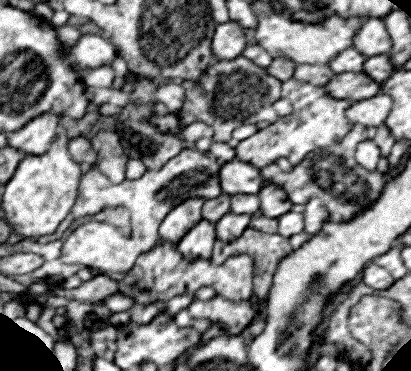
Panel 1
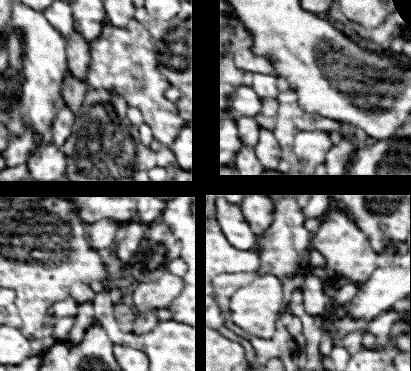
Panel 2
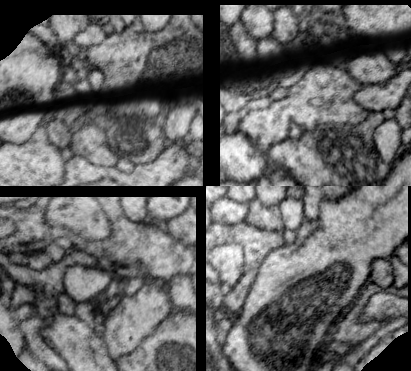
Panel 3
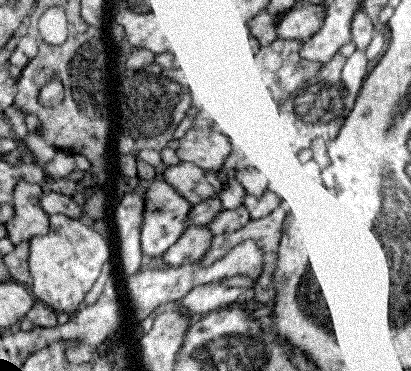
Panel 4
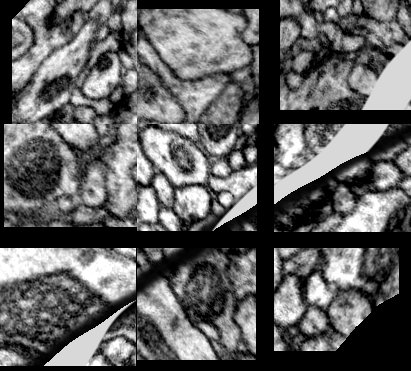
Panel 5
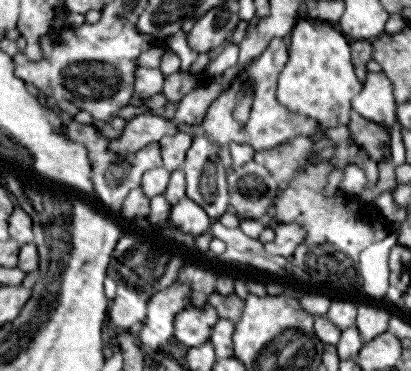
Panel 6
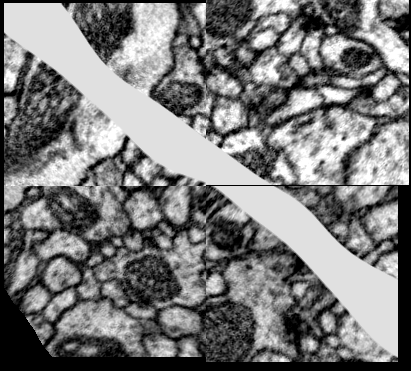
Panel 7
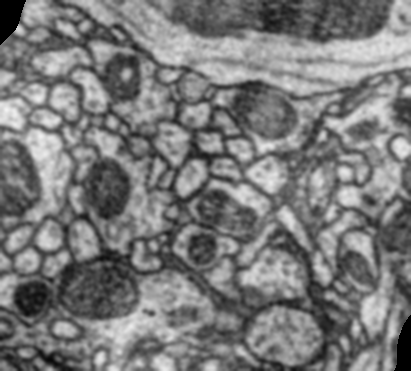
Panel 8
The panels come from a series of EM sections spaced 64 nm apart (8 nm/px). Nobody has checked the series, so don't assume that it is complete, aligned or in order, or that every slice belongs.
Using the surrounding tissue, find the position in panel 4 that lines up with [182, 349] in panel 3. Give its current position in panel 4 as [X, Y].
[232, 341]

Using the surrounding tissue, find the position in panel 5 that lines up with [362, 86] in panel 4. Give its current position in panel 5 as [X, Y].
[200, 333]

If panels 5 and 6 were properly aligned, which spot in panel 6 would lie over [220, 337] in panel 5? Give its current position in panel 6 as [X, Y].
[120, 305]

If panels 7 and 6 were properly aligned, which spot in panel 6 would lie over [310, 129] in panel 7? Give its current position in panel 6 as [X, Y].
[233, 98]

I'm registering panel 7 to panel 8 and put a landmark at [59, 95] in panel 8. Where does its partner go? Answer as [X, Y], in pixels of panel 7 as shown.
[54, 278]

